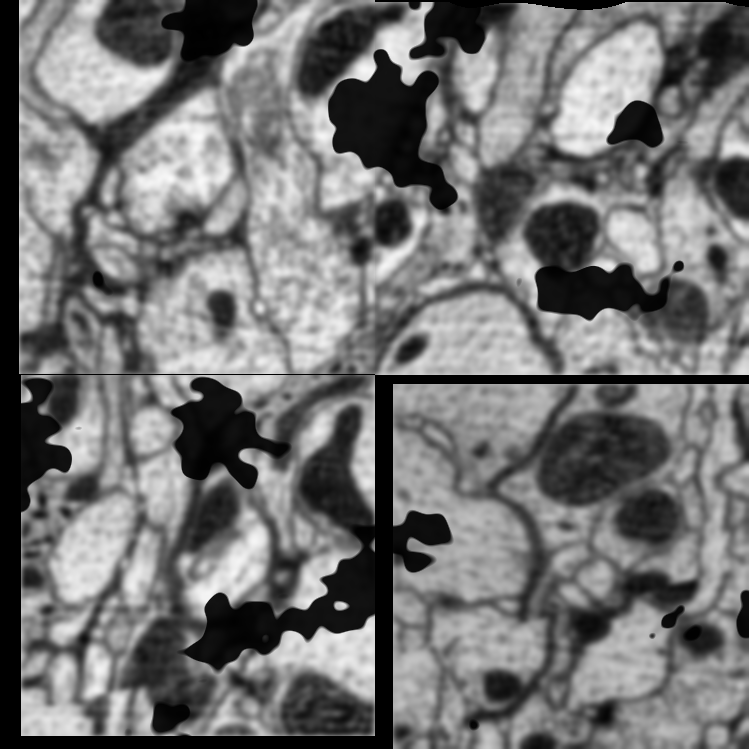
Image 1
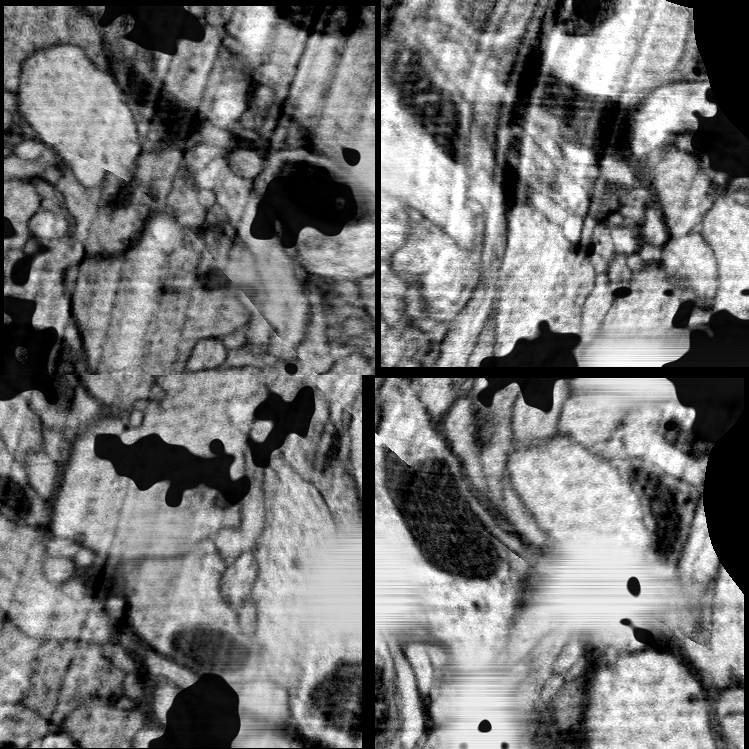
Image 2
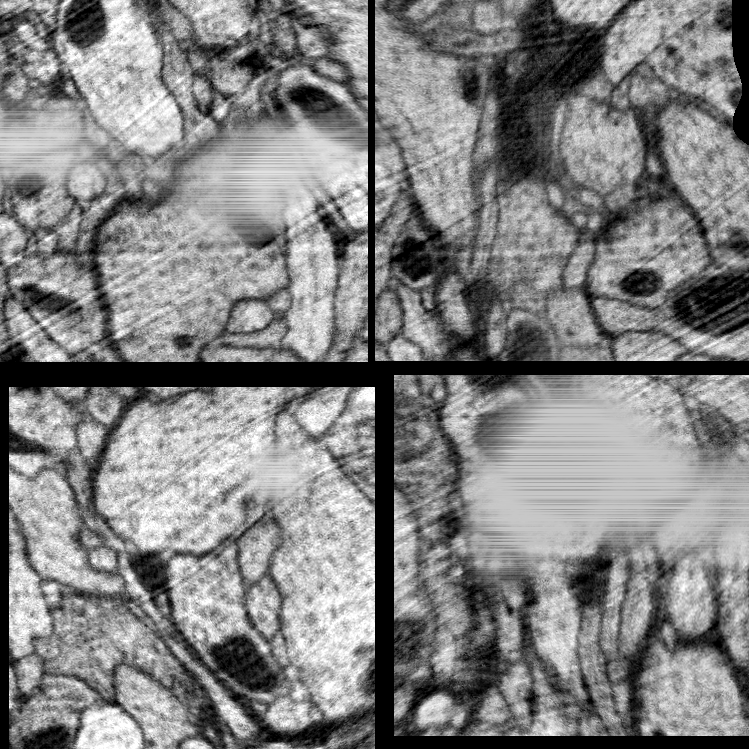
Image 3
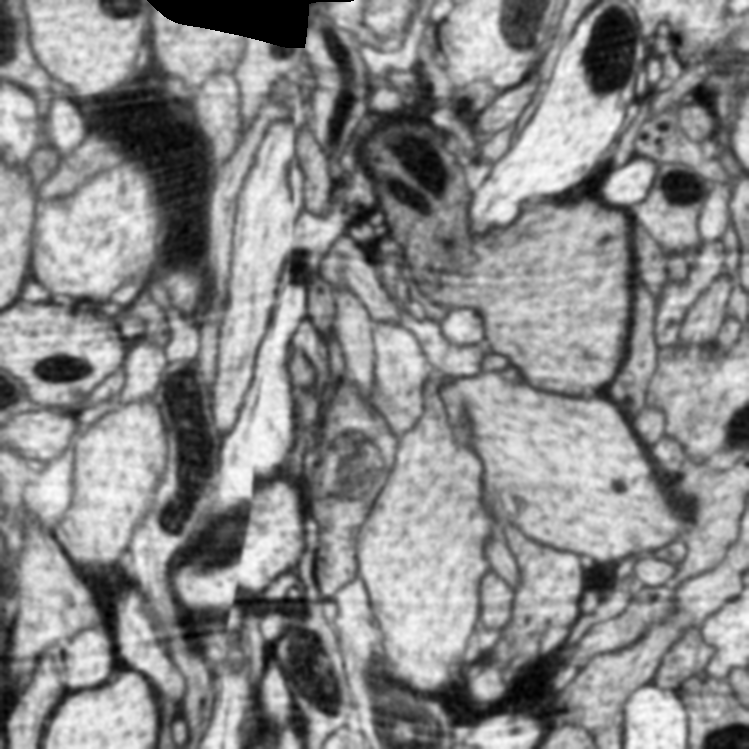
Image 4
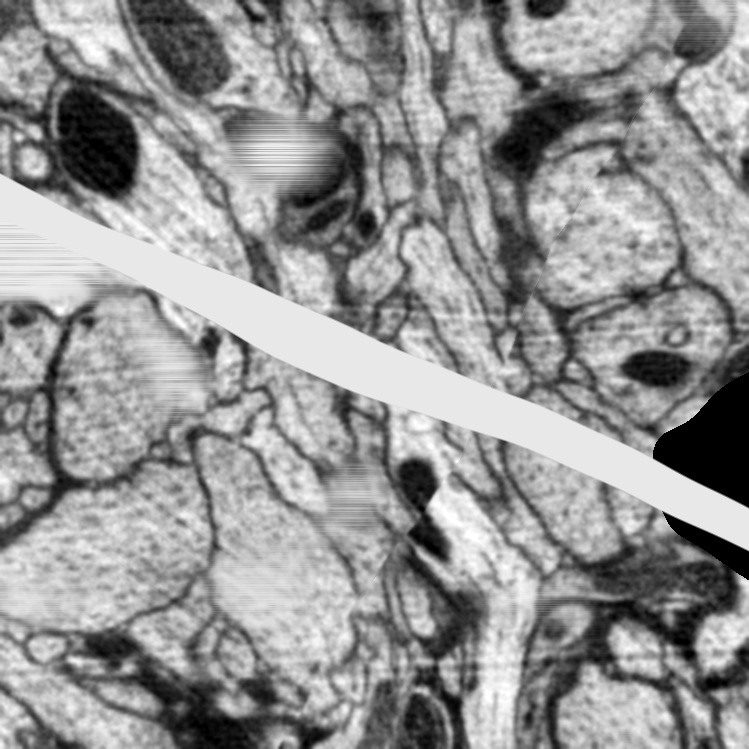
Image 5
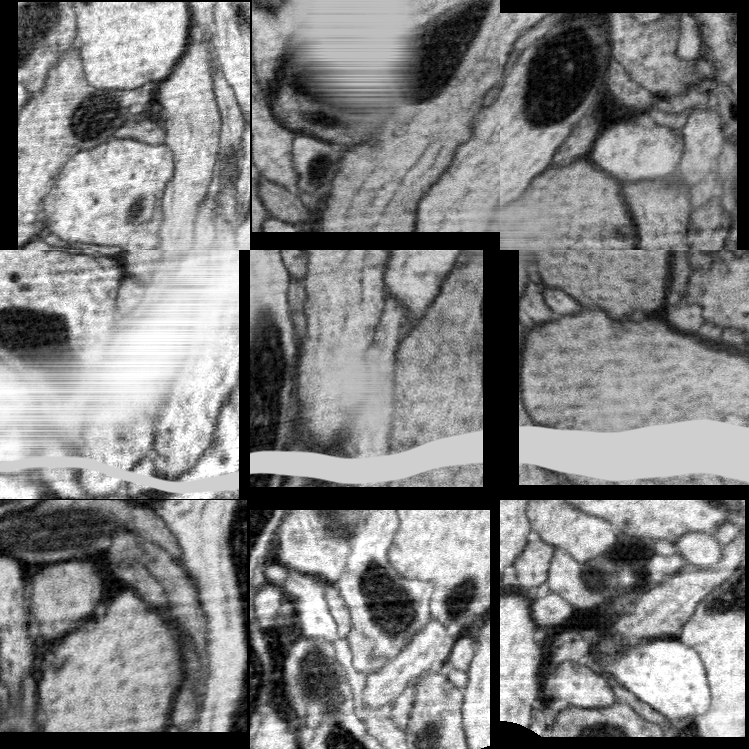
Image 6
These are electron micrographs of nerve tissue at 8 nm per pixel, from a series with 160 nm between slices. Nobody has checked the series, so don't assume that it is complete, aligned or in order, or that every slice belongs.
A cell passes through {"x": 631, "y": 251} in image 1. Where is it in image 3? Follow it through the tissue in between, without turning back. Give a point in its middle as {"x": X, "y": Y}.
{"x": 39, "y": 193}

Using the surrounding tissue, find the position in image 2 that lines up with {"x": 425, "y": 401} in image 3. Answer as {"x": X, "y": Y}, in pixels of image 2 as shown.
{"x": 341, "y": 420}

